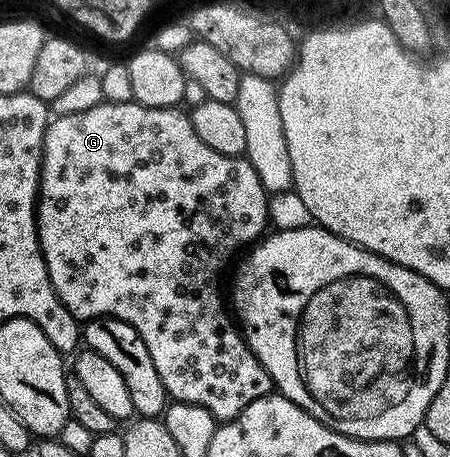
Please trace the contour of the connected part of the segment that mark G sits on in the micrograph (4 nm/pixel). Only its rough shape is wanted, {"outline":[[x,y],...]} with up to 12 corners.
{"outline":[[181,108],[46,126],[38,238],[219,423],[273,379],[218,290],[267,229]]}

